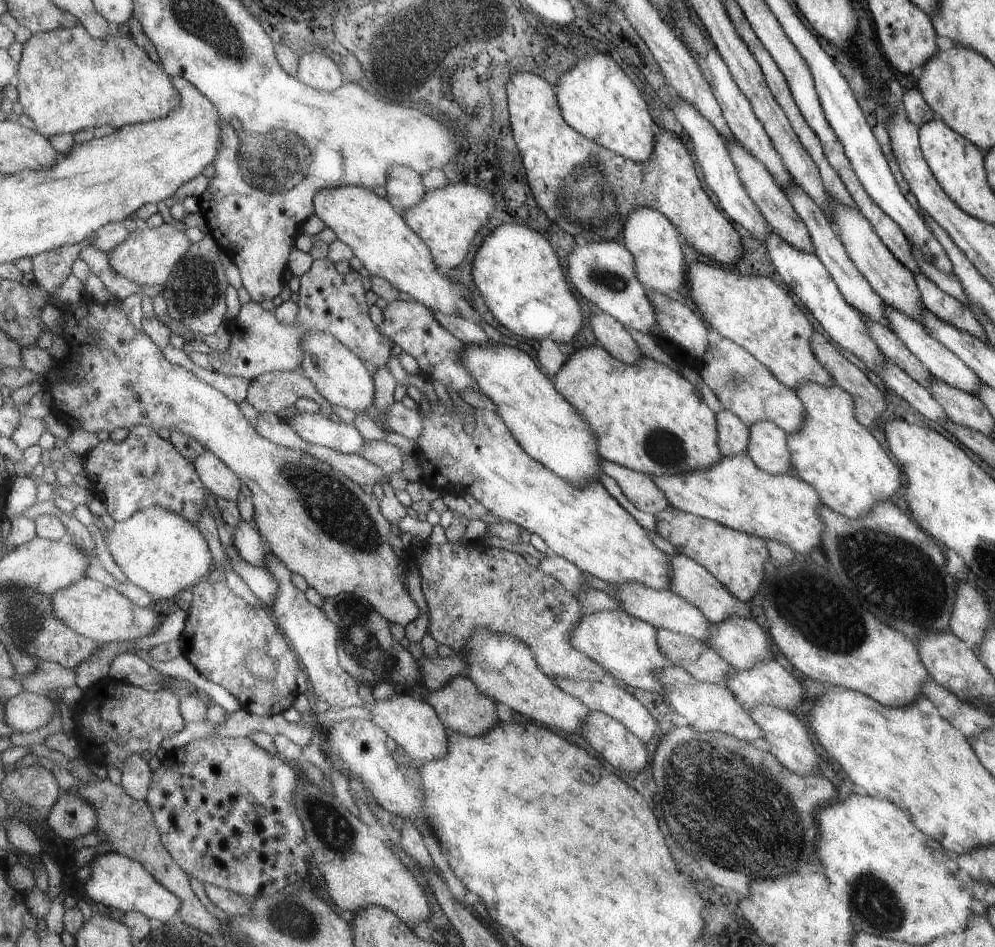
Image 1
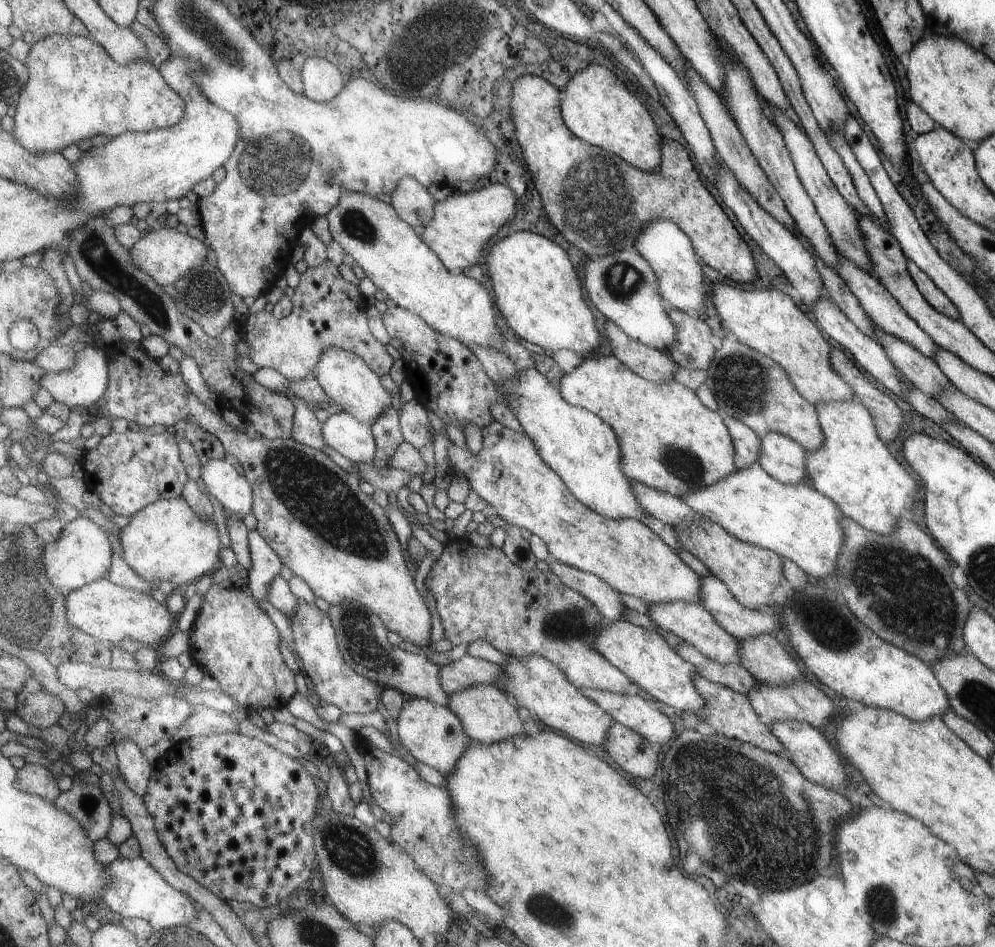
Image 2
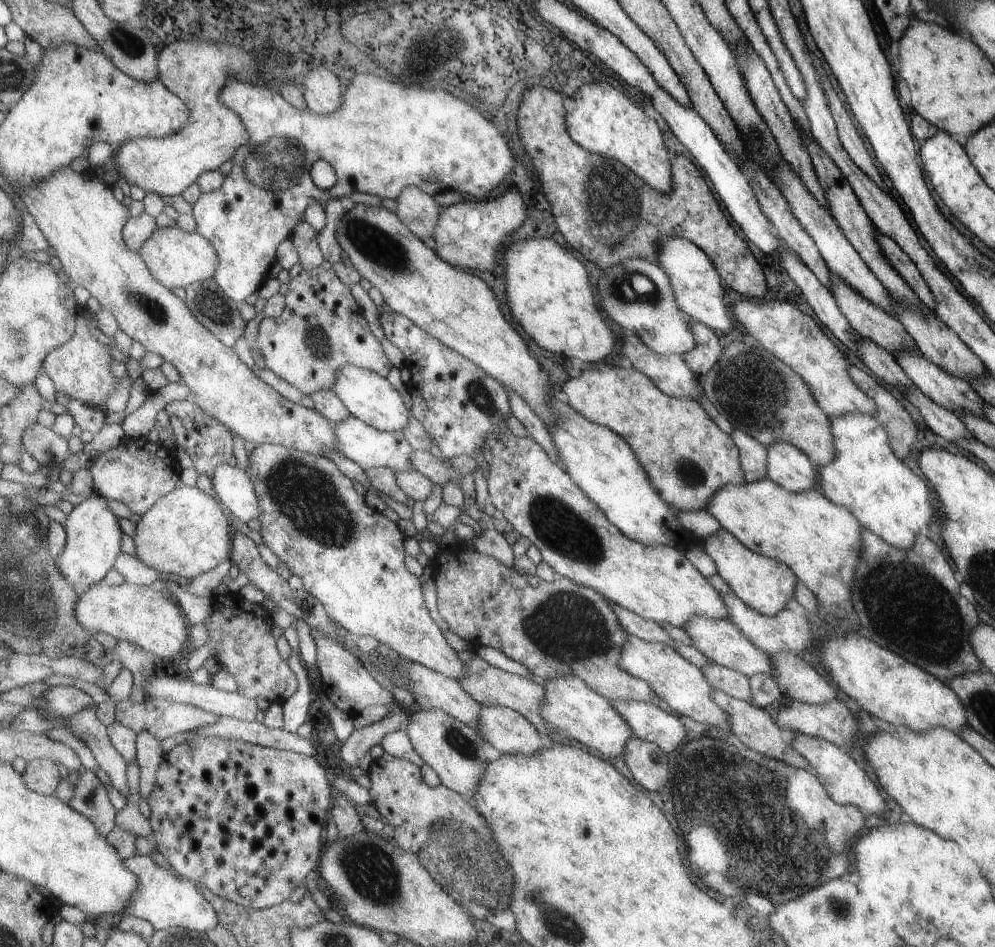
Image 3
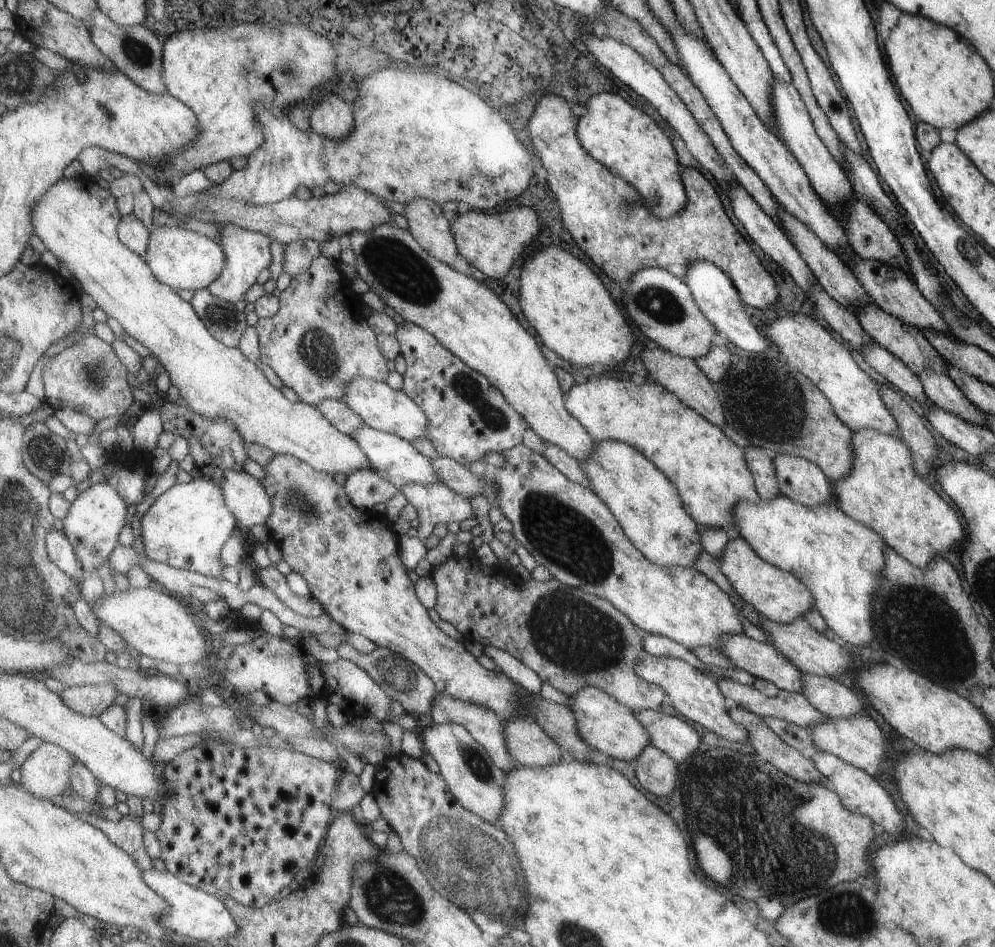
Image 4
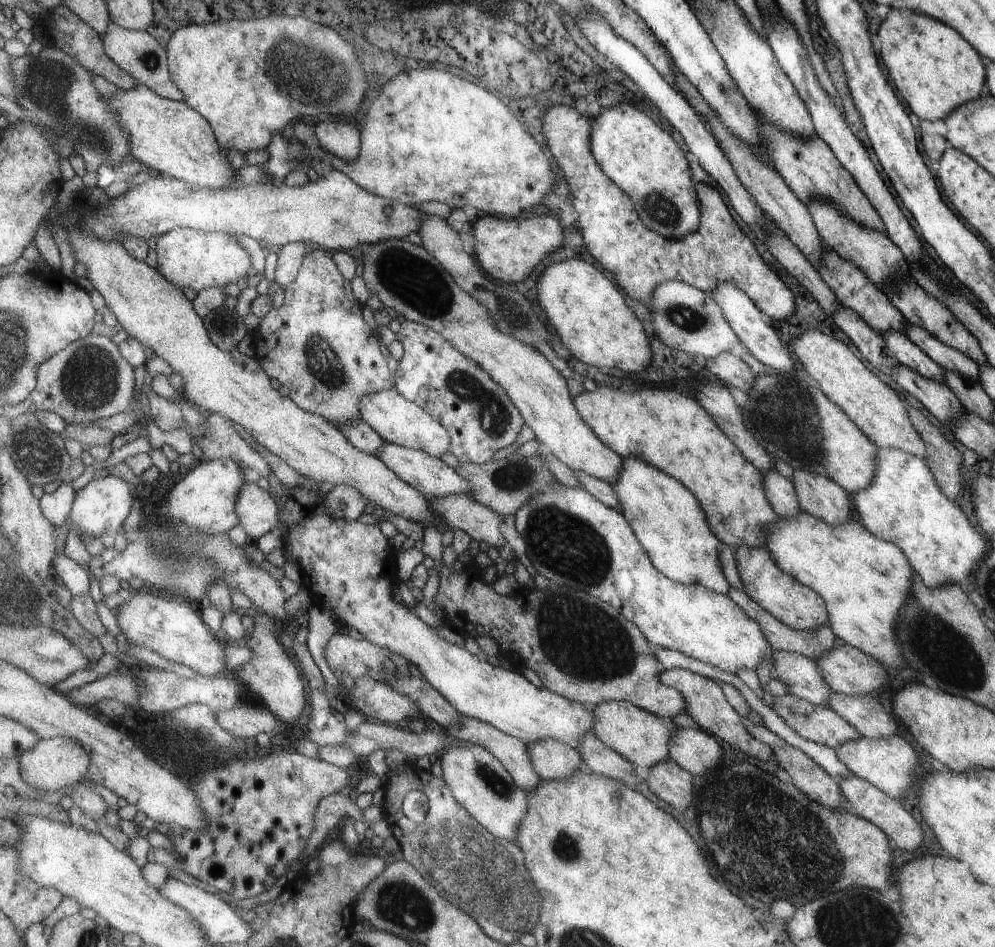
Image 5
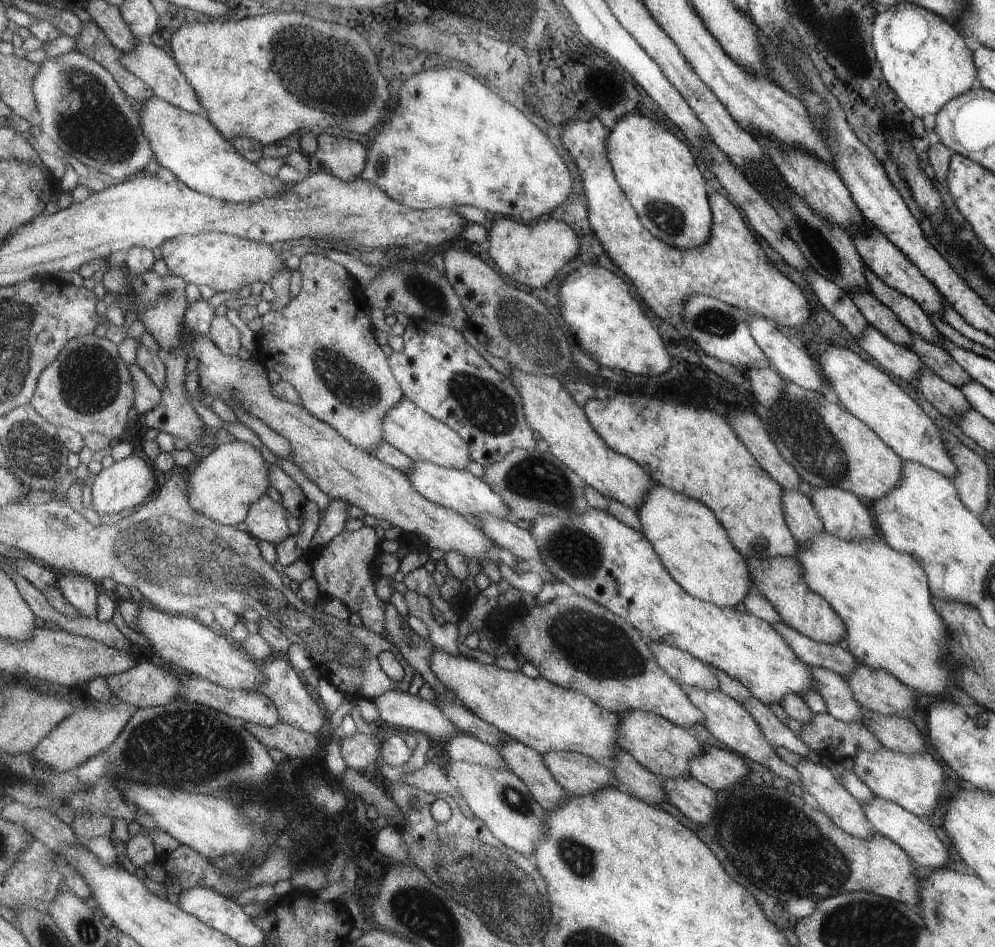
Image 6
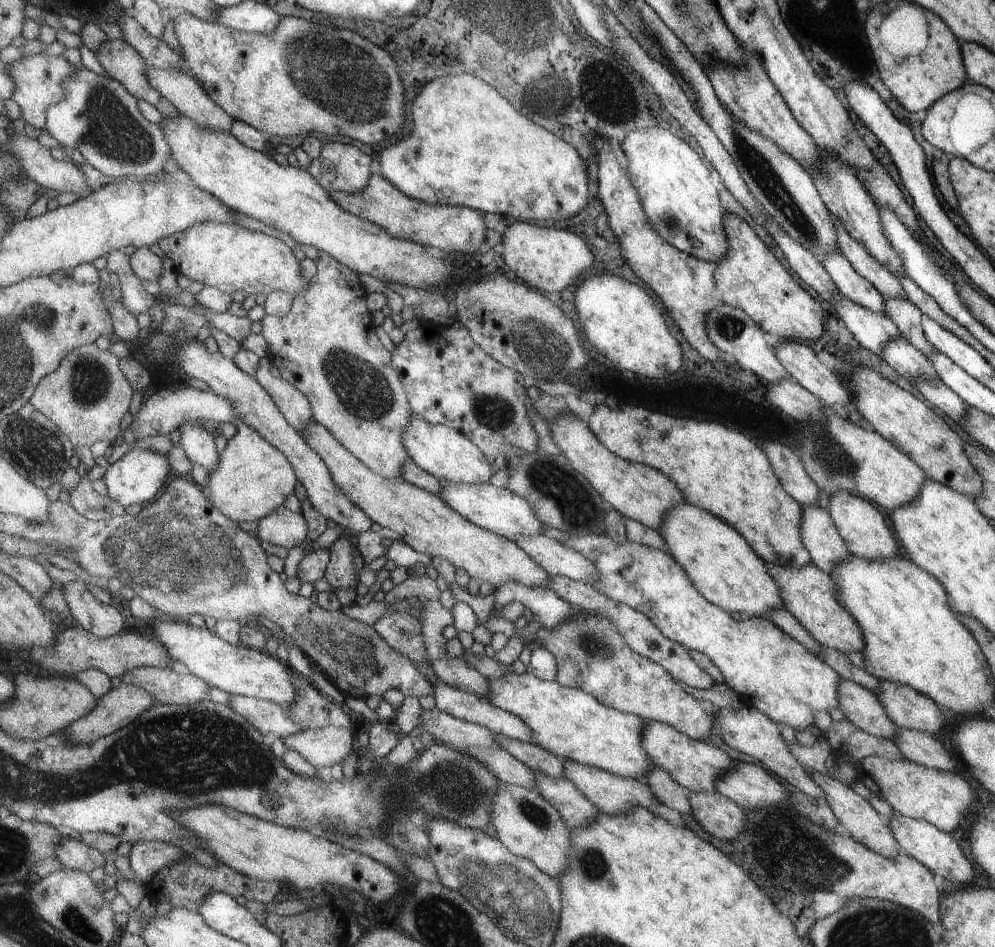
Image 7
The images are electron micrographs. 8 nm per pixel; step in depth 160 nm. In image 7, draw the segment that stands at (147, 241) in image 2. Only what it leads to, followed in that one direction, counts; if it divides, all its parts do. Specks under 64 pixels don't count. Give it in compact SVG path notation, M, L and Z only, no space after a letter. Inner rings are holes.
M197 223L186 231L161 239L158 244L187 278L229 294L235 294L235 290L244 290L249 295L287 291L296 297L309 288L301 276L295 252L285 242L235 223Z

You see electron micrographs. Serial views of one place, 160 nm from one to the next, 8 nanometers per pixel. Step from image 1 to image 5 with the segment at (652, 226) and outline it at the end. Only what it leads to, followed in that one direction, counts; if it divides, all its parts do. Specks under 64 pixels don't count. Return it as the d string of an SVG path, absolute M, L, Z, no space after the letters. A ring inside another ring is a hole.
M719 283L718 287L715 287L709 295L720 306L722 315L726 317L726 322L738 336L738 340L747 352L755 357L755 360L758 360L761 364L767 364L767 366L775 368L779 372L787 372L791 368L789 350L781 344L777 334L773 332L773 328L767 326L761 320L761 316L764 314L761 314L761 311L755 308L753 301L742 290L735 288L735 285L731 283Z

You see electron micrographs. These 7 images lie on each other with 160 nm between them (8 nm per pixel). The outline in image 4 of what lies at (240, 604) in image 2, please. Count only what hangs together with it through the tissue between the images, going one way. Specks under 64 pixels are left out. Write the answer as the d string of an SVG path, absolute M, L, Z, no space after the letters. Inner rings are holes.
M264 632L230 651L225 678L241 696L262 690L270 699L294 707L305 696L313 695L304 652L291 640Z

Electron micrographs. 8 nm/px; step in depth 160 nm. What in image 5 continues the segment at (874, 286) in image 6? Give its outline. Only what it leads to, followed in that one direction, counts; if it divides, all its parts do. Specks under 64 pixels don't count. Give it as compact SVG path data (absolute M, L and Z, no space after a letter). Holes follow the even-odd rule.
M910 325L904 329L904 334L914 342L923 354L926 354L937 366L945 371L955 371L966 378L978 382L978 364L961 354L958 350L953 350L939 342L932 334L915 325Z

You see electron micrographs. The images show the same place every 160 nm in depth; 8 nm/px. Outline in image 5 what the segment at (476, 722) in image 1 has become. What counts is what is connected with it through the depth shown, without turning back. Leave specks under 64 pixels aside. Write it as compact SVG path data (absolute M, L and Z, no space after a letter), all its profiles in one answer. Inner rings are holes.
M542 738L527 744L526 751L532 768L541 779L559 780L579 771L579 753L563 741Z

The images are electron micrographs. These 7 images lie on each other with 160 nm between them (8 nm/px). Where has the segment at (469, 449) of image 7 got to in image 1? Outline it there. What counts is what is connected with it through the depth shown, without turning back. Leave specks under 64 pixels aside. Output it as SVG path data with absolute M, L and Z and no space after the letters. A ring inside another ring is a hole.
M316 330L307 333L302 342L304 350L303 362L300 364L303 374L312 380L318 391L331 405L344 406L350 410L366 412L376 402L376 386L374 376L369 374L364 362L343 344L334 334Z

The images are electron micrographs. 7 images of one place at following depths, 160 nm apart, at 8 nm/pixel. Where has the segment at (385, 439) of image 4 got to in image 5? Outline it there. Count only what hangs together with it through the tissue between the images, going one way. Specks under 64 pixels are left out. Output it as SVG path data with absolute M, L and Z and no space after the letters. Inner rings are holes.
M386 441L378 450L377 455L381 460L394 470L404 481L407 481L413 488L418 488L426 497L444 497L452 494L466 494L470 496L471 487L466 477L459 476L457 469L451 468L447 462L441 458L434 457L421 449L410 449L398 444Z

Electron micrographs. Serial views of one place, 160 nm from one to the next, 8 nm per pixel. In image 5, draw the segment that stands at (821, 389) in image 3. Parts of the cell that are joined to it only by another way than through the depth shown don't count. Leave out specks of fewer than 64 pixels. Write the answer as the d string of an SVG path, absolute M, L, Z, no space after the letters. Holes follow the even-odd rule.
M815 329L801 332L795 340L789 342L788 347L796 356L799 366L805 368L807 376L819 384L831 402L838 405L876 446L903 449L924 460L926 445L911 424L905 404L897 398L897 394L893 394L889 386L885 386L861 364L861 358L857 360L850 346Z

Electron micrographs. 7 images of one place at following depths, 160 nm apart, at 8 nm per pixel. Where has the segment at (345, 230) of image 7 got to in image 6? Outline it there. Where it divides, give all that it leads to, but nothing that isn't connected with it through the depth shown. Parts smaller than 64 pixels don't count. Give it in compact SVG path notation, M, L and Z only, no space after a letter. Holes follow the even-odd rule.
M153 95L140 111L142 127L146 137L155 151L155 159L161 168L169 169L175 178L183 181L189 188L204 195L232 203L243 201L256 201L263 197L277 196L288 189L286 184L278 177L263 174L257 163L244 157L235 145L223 136L223 133L207 118L199 113L189 112L177 105Z

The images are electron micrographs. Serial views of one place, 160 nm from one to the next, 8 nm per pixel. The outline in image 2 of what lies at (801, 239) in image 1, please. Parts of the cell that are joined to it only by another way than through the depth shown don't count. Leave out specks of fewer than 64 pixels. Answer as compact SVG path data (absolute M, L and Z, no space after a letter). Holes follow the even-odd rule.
M687 62L686 77L688 78L686 87L696 100L700 116L708 128L714 147L717 150L717 156L721 158L721 162L725 164L727 169L734 173L735 180L738 180L738 183L742 185L742 187L758 201L758 204L762 205L779 224L782 224L791 231L797 230L797 232L799 232L797 224L795 224L792 216L788 212L782 197L779 196L776 188L771 184L771 180L767 178L766 173L759 167L754 153L750 151L742 133L734 123L734 117L730 115L730 112L727 110L725 104L723 104L720 96L695 72L694 68L690 68Z

